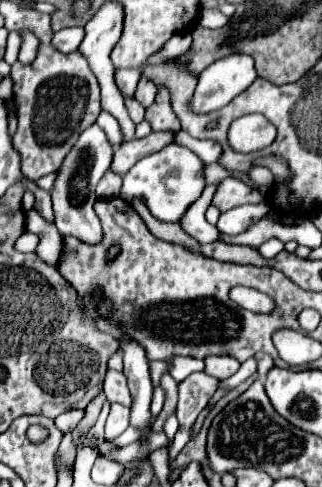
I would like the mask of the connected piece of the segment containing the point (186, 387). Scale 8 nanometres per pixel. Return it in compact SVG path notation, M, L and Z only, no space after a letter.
M193 372L183 382L179 382L179 404L175 412L179 420L179 430L169 448L171 460L175 460L179 450L189 442L189 428L193 426L199 412L207 406L213 392L217 390L217 382L219 380L207 376L205 372Z

